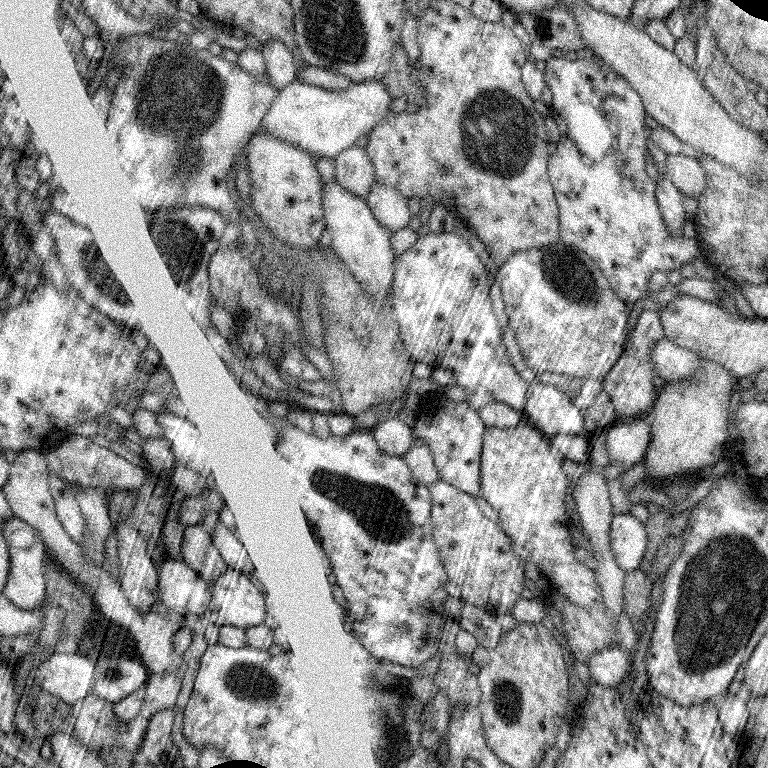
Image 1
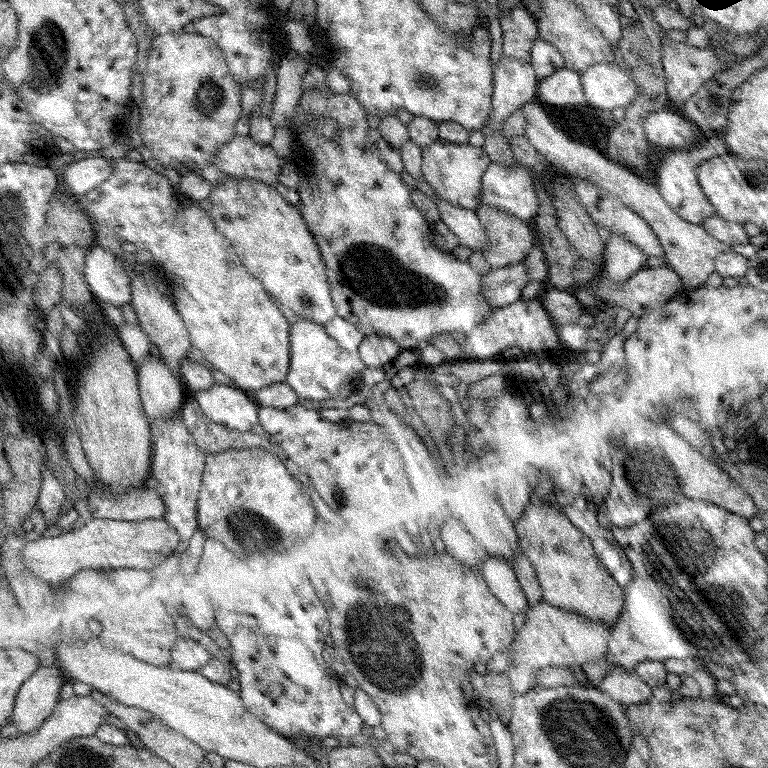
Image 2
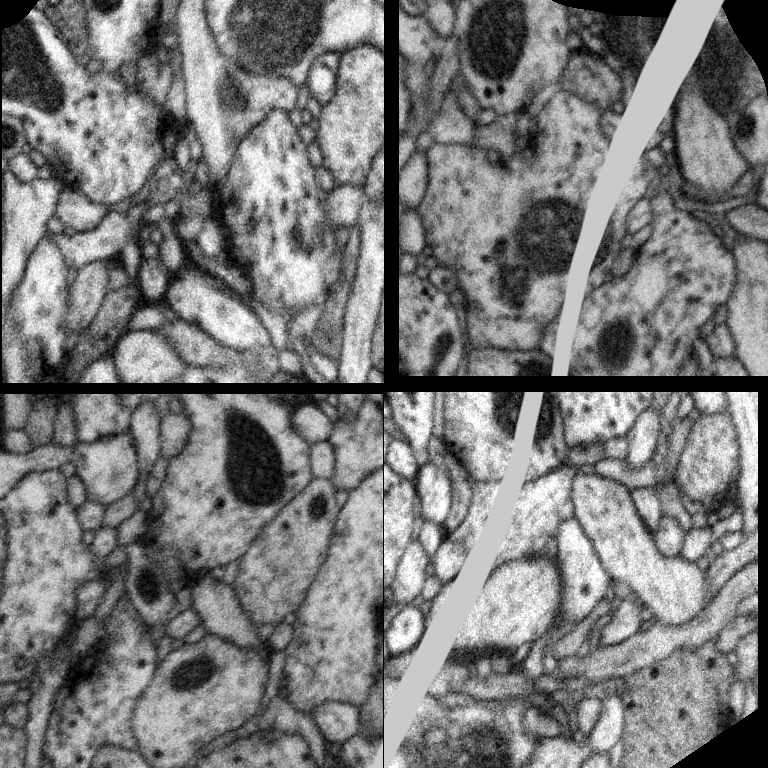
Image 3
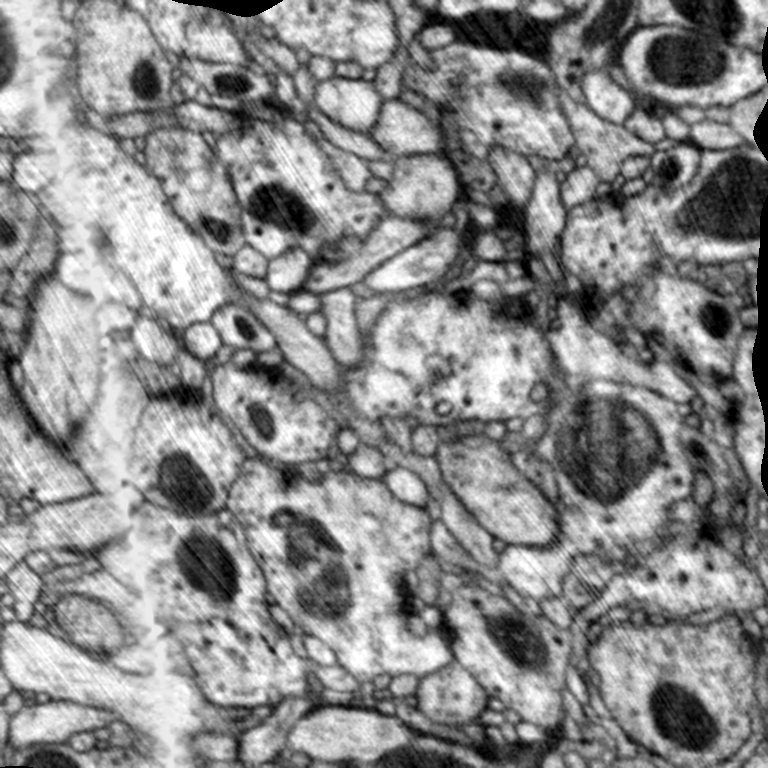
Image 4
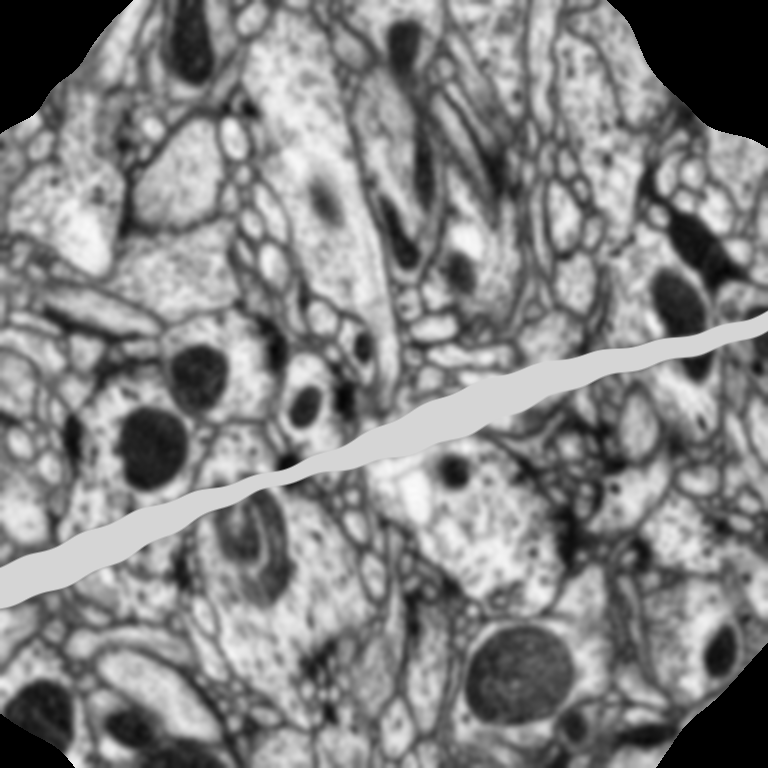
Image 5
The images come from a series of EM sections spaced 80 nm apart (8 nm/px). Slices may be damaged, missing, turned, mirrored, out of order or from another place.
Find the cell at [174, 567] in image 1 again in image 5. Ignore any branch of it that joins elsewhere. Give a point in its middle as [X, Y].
[575, 283]

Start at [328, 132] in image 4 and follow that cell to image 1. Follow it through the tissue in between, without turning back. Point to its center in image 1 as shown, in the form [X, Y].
[238, 557]

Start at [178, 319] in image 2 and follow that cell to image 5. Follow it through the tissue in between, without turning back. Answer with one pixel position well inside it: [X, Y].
[271, 212]

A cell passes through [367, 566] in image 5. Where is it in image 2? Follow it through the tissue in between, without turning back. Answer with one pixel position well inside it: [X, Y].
[500, 576]

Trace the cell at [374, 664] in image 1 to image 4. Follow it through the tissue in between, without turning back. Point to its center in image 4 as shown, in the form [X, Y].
[304, 13]

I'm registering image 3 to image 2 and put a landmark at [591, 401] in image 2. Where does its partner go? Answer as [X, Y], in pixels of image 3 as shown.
[200, 184]

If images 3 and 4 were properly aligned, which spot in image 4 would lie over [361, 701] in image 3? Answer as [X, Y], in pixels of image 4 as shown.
[43, 197]

